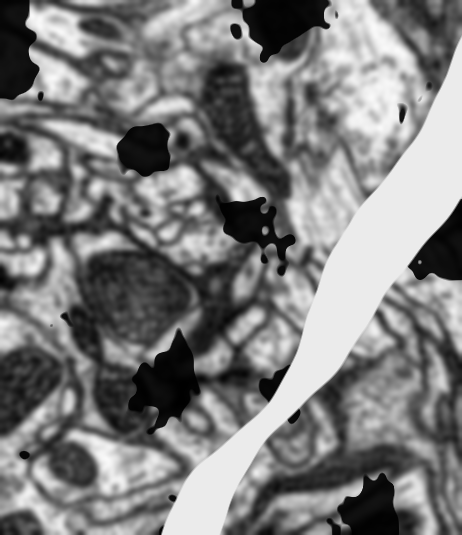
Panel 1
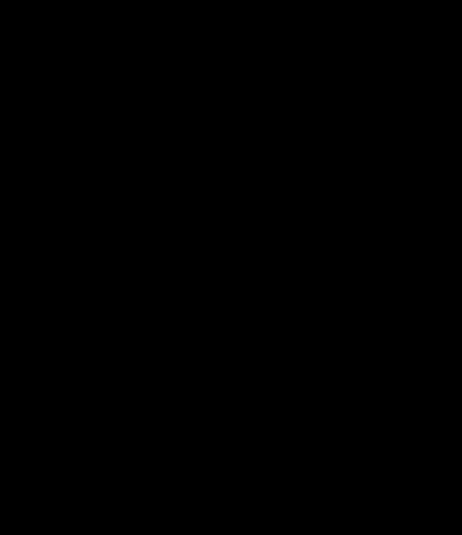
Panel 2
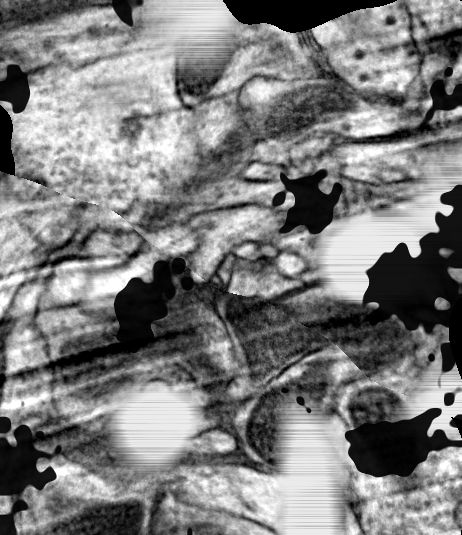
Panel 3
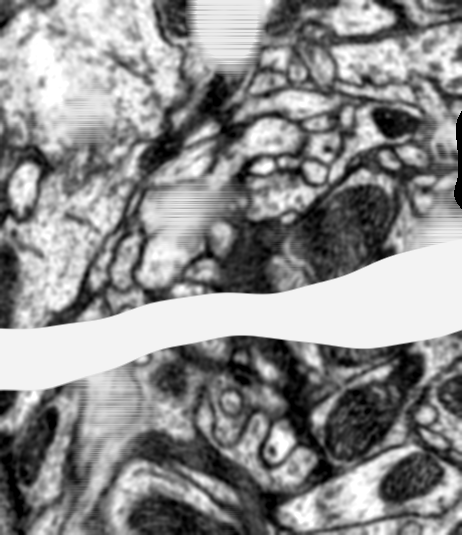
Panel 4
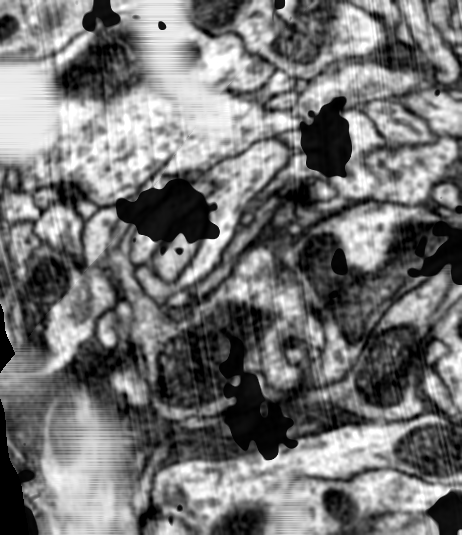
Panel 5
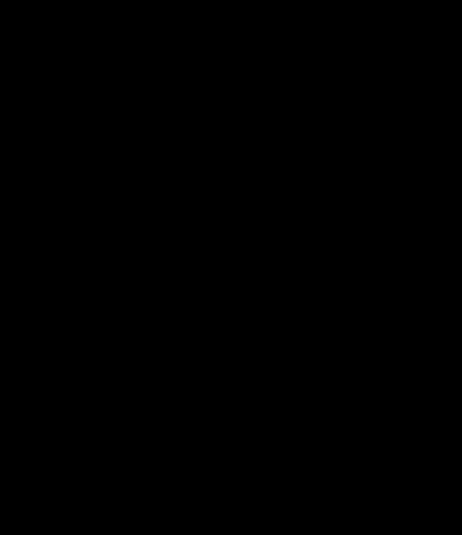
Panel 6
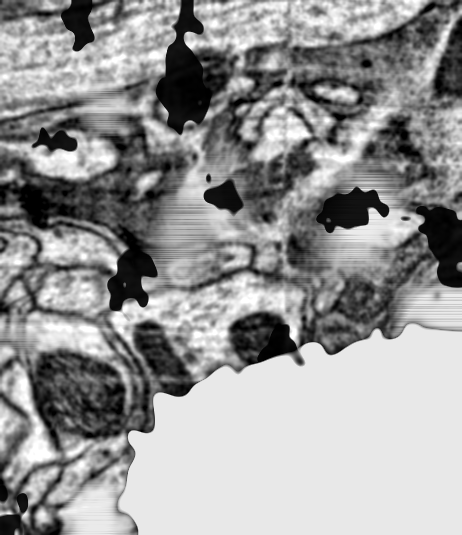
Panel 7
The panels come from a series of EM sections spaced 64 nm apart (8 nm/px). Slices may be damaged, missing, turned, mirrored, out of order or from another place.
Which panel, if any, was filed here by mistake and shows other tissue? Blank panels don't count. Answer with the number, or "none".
7

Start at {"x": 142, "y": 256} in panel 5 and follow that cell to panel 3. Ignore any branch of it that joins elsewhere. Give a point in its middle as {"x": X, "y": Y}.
{"x": 175, "y": 240}

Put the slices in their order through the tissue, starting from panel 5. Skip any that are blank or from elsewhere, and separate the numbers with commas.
5, 3, 4, 1

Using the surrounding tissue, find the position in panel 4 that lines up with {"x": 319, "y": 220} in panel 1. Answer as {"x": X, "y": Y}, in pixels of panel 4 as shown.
{"x": 100, "y": 194}

